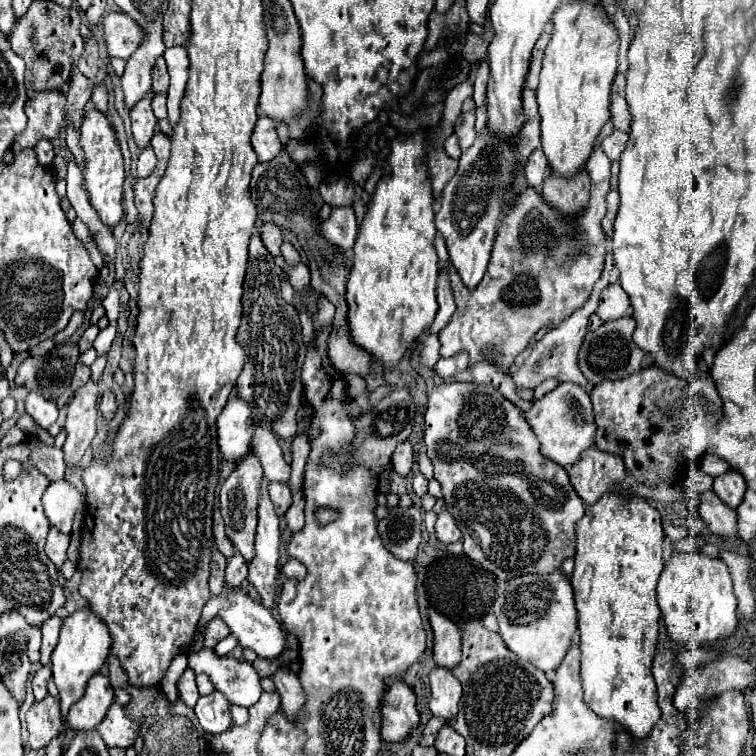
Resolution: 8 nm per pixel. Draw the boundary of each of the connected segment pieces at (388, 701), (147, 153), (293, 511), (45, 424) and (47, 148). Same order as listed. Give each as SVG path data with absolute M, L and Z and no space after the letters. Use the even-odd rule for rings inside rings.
M391 682L385 694L381 736L385 742L403 742L419 728L419 712L415 708L415 694L405 682Z
M151 144L145 146L145 148L139 152L139 158L137 158L137 162L135 162L135 168L137 168L135 172L137 172L139 178L145 178L145 176L149 176L149 174L153 172L153 168L155 168L155 154L153 154Z
M297 490L297 492L293 494L293 504L291 504L289 512L285 512L285 522L287 522L287 526L289 526L293 532L297 532L297 530L303 528L303 506L305 506L305 502L303 502L303 492Z
M31 392L25 400L25 412L45 430L49 430L53 424L55 424L58 415L59 408L53 400L47 400L43 398L41 394L35 394Z
M41 140L41 142L37 142L35 152L37 152L39 164L45 164L45 166L49 166L51 160L53 160L53 156L55 156L55 154L53 154L53 146L51 146L49 140Z

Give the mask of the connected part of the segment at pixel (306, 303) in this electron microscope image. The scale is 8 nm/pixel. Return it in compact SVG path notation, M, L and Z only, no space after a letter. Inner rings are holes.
M311 286L305 288L303 292L297 292L295 290L295 296L293 296L293 306L299 310L299 312L307 312L309 316L315 316L319 312L319 304L321 304L321 294L317 290L313 290Z

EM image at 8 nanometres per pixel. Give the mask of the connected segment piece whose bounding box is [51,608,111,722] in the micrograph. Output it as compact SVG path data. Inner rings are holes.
M81 608L63 620L59 642L51 654L51 670L53 670L55 686L59 690L63 722L67 718L67 710L71 708L71 704L75 704L83 696L89 678L95 676L101 670L101 666L105 664L109 650L111 650L109 630L101 622L101 618L97 618L97 614L93 614L89 608Z

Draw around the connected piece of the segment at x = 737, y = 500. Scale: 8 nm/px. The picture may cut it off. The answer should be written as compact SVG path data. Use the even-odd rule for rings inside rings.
M729 470L721 476L717 476L715 484L713 484L713 492L719 496L719 500L723 504L729 504L731 508L737 508L741 504L745 490L747 490L745 478L735 470Z

